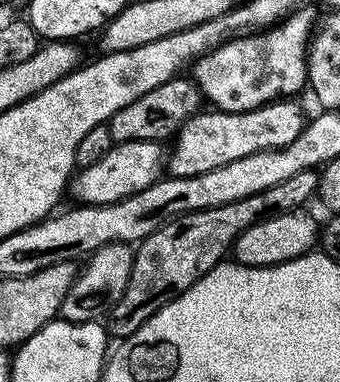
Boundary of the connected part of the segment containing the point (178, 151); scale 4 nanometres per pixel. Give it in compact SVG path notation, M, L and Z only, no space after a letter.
M282 98L246 112L196 112L177 132L172 141L173 149L168 149L168 175L191 178L195 174L207 174L207 170L227 166L227 162L235 162L235 158L247 158L247 154L291 146L307 123L307 115L297 102L293 98Z

